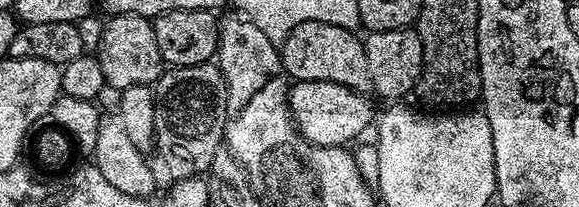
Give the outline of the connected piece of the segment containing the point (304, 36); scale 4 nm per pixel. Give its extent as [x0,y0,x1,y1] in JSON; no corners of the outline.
[281,23,374,94]

